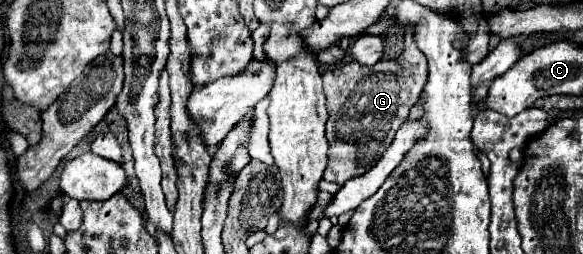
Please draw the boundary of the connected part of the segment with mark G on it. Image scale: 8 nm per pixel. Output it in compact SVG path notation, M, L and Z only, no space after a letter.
M406 35L404 65L400 61L378 61L366 67L352 61L324 73L324 95L330 115L326 123L326 137L330 143L328 167L324 171L326 181L342 185L352 177L364 175L378 163L382 153L390 147L398 127L408 119L412 105L420 99L426 75L426 57L410 35Z

